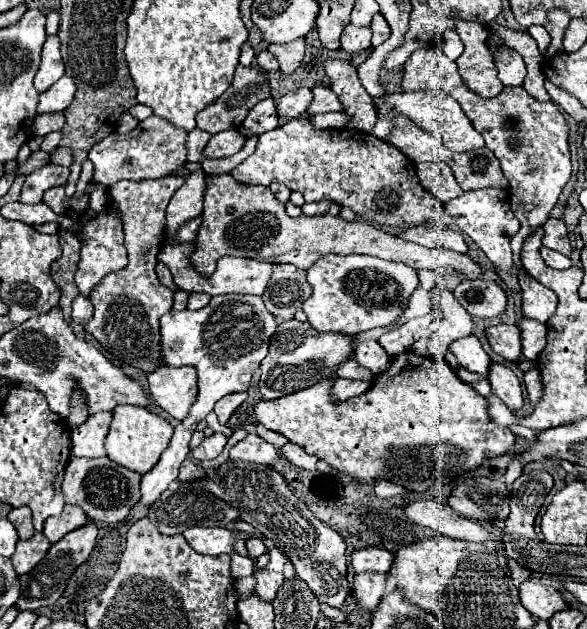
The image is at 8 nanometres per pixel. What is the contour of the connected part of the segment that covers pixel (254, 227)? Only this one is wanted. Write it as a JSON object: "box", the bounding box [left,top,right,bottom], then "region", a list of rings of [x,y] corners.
{"box":[189,174,483,280],"region":[[[231,174],[205,176],[205,194],[203,194],[203,220],[201,228],[193,240],[195,252],[189,262],[201,276],[211,276],[215,272],[215,264],[223,256],[245,256],[255,260],[265,260],[273,264],[295,264],[303,270],[311,268],[315,260],[333,252],[333,254],[369,254],[383,260],[403,262],[415,270],[437,270],[437,268],[453,268],[467,280],[477,280],[483,276],[479,264],[475,264],[467,254],[455,254],[451,250],[439,248],[423,248],[399,236],[381,232],[379,228],[353,220],[345,222],[339,216],[299,216],[289,218],[285,206],[273,196],[267,186],[247,186],[235,182]]]}

